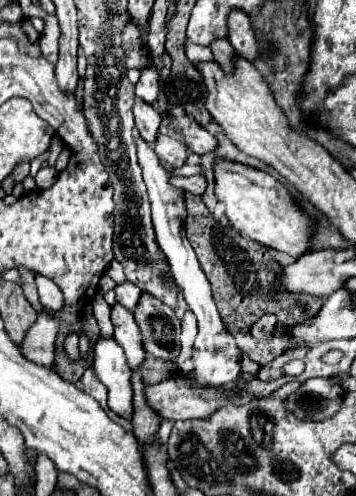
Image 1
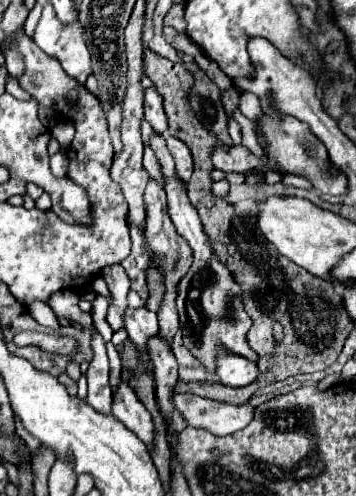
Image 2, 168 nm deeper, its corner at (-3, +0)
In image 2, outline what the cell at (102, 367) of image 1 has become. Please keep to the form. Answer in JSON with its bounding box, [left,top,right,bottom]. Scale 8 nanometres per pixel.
[113,384,153,450]

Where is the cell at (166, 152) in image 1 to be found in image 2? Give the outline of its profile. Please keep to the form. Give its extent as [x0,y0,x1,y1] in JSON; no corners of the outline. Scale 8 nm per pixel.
[167,136,193,182]

